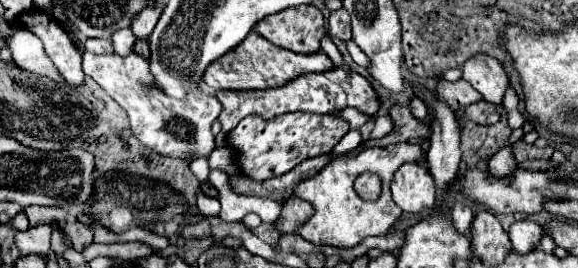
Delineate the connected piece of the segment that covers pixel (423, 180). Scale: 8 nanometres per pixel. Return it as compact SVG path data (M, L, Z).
M417 161L397 169L391 181L393 201L405 213L421 213L435 205L435 185L429 169Z

